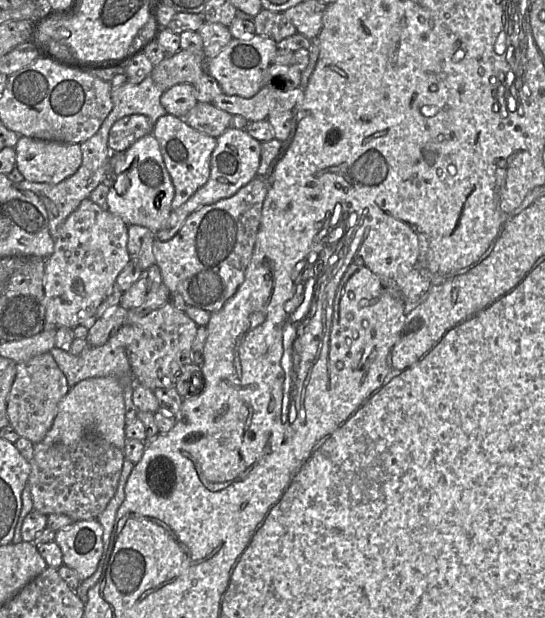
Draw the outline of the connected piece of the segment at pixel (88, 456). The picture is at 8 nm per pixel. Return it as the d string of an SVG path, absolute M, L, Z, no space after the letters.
M92 434L75 445L35 444L28 478L33 509L46 516L64 514L73 521L97 519L115 495L124 459L123 449Z

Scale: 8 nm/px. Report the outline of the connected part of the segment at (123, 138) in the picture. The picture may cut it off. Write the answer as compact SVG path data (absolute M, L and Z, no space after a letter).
M134 114L121 118L112 126L108 146L112 153L123 153L137 140L152 134L154 125L144 115Z

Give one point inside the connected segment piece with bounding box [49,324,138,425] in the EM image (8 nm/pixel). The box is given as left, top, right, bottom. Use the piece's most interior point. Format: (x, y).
(110, 359)

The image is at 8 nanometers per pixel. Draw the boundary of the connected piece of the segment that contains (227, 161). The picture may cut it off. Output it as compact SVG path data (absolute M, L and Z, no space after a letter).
M229 127L217 138L217 144L210 160L210 176L186 203L172 210L166 225L155 233L155 239L166 241L180 230L187 217L199 208L214 204L219 200L233 196L241 187L257 177L260 164L261 143L250 136L247 131Z

